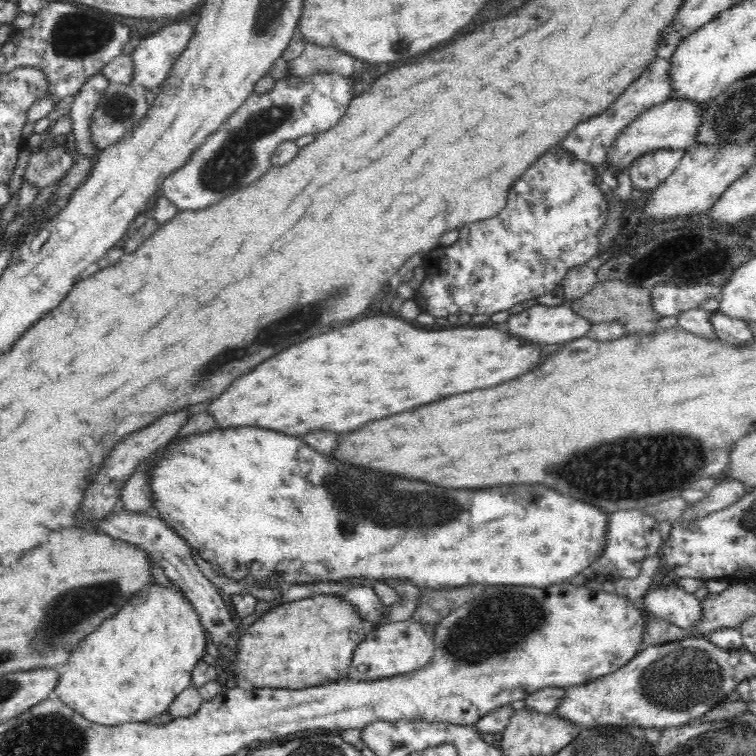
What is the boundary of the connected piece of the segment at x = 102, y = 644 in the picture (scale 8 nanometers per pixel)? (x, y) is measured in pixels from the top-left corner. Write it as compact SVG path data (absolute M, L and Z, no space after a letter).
M154 584L150 590L136 594L136 598L132 598L120 614L108 618L100 630L86 636L80 648L74 650L68 662L60 668L59 682L52 695L96 724L118 726L126 722L148 723L154 716L168 713L174 698L191 685L192 670L206 652L204 630L192 604L178 588L172 590Z

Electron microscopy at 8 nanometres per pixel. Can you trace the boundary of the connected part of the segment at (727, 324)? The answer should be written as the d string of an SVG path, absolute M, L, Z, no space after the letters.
M720 309L709 316L712 327L716 330L716 337L733 346L750 346L754 342L752 332L743 320L732 318Z

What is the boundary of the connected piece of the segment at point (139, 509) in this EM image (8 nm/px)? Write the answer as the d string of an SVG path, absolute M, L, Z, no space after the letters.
M167 445L158 448L148 461L145 461L138 469L134 470L130 480L122 488L122 496L120 496L117 505L119 508L128 511L128 513L146 513L158 517L158 513L153 507L153 500L151 500L152 489L149 485L149 470L154 468L154 464L158 460L164 458L166 447Z

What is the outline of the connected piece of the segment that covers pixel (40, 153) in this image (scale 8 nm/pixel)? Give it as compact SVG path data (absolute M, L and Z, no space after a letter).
M62 145L35 149L25 170L25 179L37 186L38 190L50 186L70 172L74 159Z

